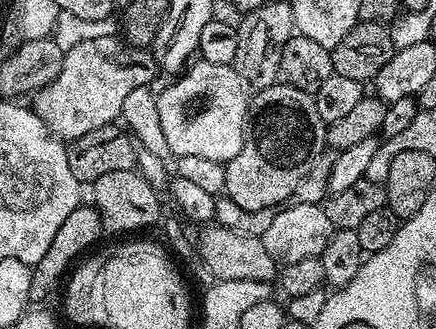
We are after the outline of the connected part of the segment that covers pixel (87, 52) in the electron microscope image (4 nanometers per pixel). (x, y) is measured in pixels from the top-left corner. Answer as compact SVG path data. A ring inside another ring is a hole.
M101 34L98 38L85 38L73 47L65 50L63 68L51 84L32 95L31 108L47 124L47 128L56 138L72 140L79 136L87 136L87 132L95 132L95 128L112 126L121 117L124 98L134 88L143 88L152 83L152 78L159 74L159 67L152 53L139 46L130 46L120 37L112 38L109 34Z

